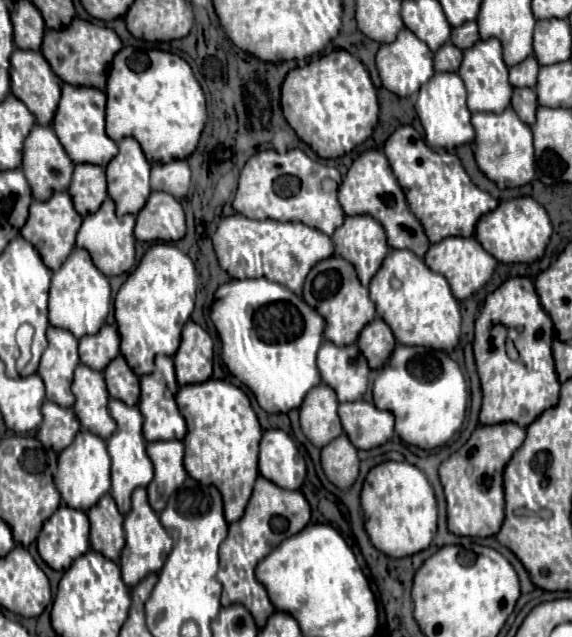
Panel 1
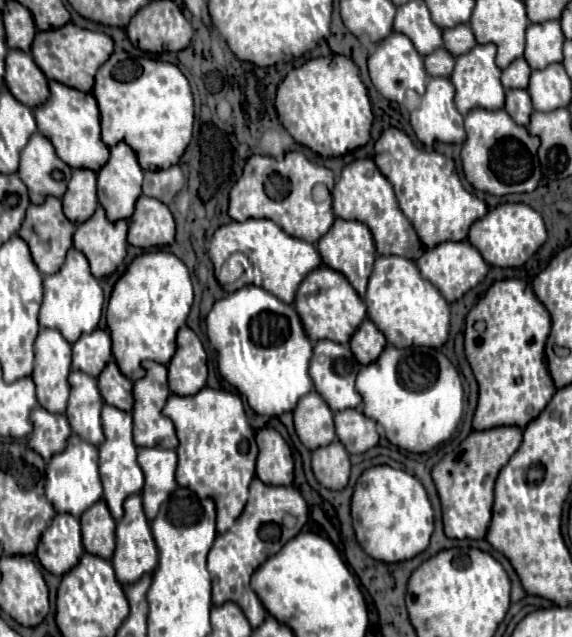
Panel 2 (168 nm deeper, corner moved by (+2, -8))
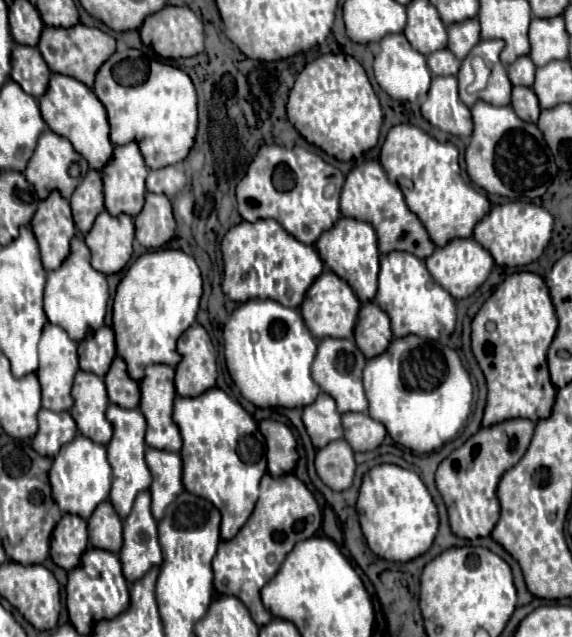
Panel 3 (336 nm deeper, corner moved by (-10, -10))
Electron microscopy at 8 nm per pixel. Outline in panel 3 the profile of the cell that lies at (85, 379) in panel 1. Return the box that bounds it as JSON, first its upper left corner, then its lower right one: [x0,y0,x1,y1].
[70,372,112,444]

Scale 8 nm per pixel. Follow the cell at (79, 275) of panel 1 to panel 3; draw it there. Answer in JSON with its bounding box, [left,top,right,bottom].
[44,234,108,342]

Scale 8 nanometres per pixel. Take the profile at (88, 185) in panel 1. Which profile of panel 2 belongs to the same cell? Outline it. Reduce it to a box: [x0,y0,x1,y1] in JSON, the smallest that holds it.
[62,168,98,224]

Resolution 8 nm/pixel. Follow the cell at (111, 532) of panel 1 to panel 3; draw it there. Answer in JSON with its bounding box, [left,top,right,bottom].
[88,502,122,554]

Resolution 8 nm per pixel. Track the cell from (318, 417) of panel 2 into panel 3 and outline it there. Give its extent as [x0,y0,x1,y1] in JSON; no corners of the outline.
[302,394,342,448]

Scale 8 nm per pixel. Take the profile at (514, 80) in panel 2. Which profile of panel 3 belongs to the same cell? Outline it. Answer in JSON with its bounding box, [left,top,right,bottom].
[508,56,534,86]

